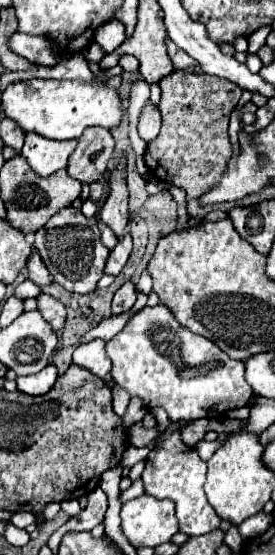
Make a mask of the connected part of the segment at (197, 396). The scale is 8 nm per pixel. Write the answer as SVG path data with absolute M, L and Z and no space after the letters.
M163 304L153 308L145 306L135 312L125 328L107 342L107 356L113 362L111 374L117 384L129 392L129 396L141 398L147 408L165 408L171 422L221 416L245 406L253 396L243 376L243 362L231 360L209 338L179 326L177 318Z

